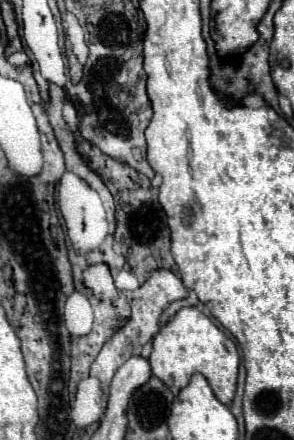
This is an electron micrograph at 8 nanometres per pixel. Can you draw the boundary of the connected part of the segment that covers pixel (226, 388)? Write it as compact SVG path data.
M182 307L160 331L154 335L154 349L148 357L152 375L156 375L162 383L168 383L168 389L176 395L180 389L188 385L188 379L194 373L200 373L208 379L216 399L220 403L230 405L236 393L236 377L240 357L232 339L220 331L210 317L206 317L196 307Z

